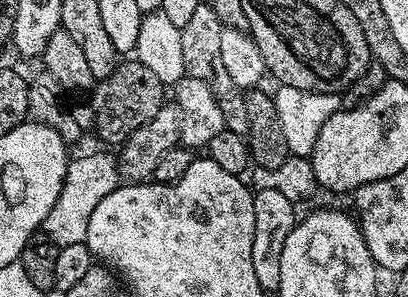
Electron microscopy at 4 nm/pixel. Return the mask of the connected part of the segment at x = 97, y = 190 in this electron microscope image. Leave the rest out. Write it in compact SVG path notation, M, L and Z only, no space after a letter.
M84 154L81 158L73 157L68 164L68 175L64 177L64 187L54 204L50 208L50 216L46 216L42 230L50 236L56 246L78 244L86 242L86 228L90 228L90 216L110 192L114 192L121 185L118 158L112 154Z

